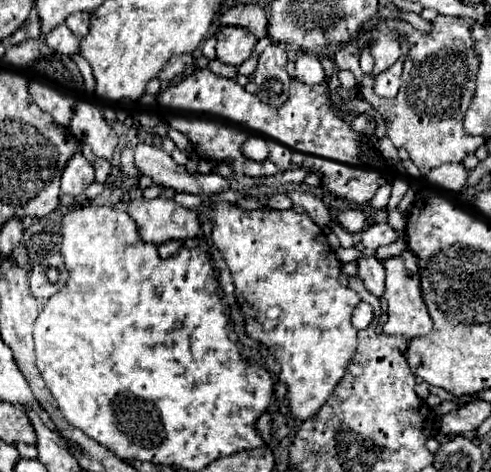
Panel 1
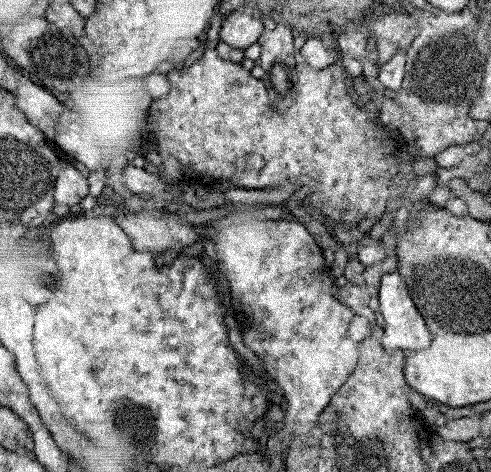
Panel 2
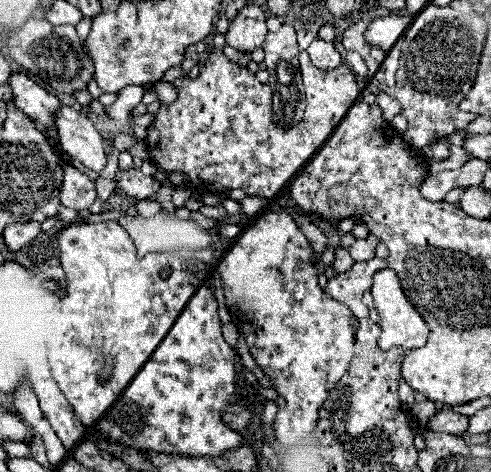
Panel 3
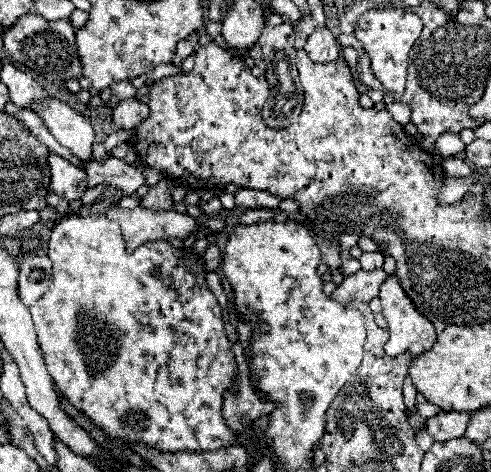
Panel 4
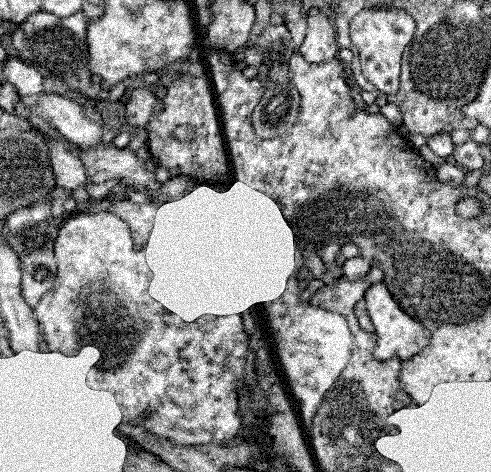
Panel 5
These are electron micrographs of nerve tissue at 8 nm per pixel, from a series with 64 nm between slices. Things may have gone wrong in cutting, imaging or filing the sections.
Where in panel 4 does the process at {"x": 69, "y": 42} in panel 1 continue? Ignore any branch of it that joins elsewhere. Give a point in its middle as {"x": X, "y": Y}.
{"x": 49, "y": 4}

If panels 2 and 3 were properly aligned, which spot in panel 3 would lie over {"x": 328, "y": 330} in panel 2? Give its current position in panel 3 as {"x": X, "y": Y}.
{"x": 320, "y": 324}

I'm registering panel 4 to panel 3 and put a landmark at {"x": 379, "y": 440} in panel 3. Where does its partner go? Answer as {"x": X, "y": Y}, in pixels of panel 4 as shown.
{"x": 384, "y": 444}

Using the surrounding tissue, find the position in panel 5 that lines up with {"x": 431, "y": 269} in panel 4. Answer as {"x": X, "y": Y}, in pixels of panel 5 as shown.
{"x": 421, "y": 272}

